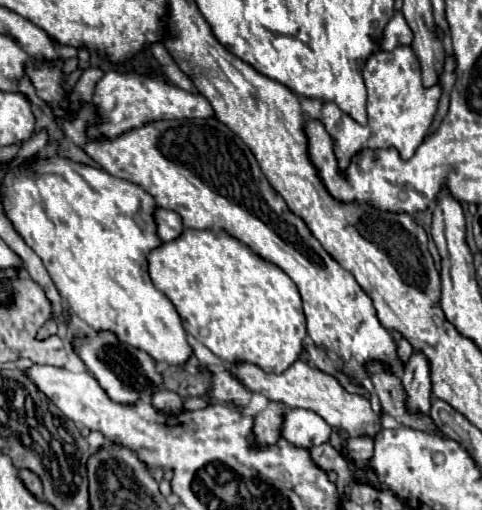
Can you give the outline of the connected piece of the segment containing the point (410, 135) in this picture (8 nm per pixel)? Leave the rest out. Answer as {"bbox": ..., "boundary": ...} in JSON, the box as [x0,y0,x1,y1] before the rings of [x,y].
{"bbox":[321,46,441,170],"boundary":[[[397,46],[391,52],[377,50],[363,70],[365,86],[369,92],[367,100],[367,126],[359,126],[351,116],[341,112],[335,104],[323,104],[321,122],[335,140],[335,156],[339,158],[339,168],[345,170],[351,156],[363,148],[397,148],[403,160],[409,160],[419,142],[429,132],[433,118],[437,114],[437,104],[441,98],[441,84],[425,88],[421,82],[421,66],[411,46]]]}

